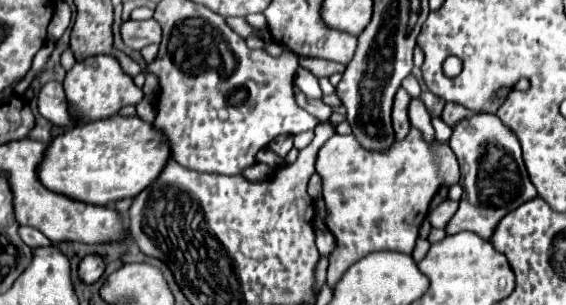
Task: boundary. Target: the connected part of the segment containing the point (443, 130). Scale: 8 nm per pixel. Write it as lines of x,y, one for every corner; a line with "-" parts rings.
434,117
434,119
432,119
432,125
434,125
434,129
436,129
436,139
438,139
440,143
448,143
448,141
450,141
450,135
452,135
452,129
450,129
440,117

